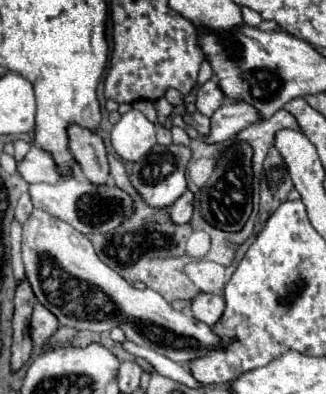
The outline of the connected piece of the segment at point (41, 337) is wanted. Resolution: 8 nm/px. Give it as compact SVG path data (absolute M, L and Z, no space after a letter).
M36 304L34 312L32 312L32 320L30 320L30 338L32 338L32 342L36 346L42 346L56 328L58 328L56 316L50 310L46 310L44 306Z

